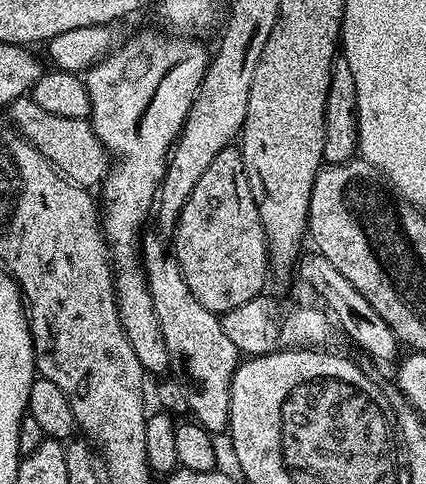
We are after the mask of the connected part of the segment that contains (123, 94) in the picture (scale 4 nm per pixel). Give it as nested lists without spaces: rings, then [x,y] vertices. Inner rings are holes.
[[[155,30],[135,34],[124,46],[116,45],[85,74],[91,127],[114,159],[101,183],[101,227],[115,275],[121,328],[125,328],[125,336],[129,336],[129,344],[133,344],[133,352],[137,352],[137,360],[144,371],[158,376],[168,373],[167,366],[172,365],[172,360],[165,336],[161,336],[161,324],[157,324],[157,312],[153,312],[147,279],[143,277],[141,235],[147,217],[150,214],[152,217],[167,159],[199,92],[209,61],[209,50],[199,43],[202,41],[167,34],[158,34]],[[115,158],[119,159],[115,162]]]

